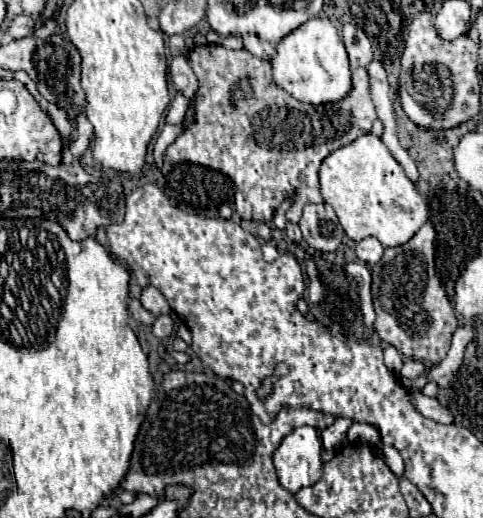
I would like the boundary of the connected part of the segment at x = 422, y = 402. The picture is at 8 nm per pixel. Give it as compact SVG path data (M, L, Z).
M419 390L411 392L411 398L413 398L415 408L417 408L425 418L431 418L431 420L435 420L435 422L439 422L439 424L453 424L453 420L455 420L453 414L451 414L443 404L439 404L437 398L429 398L429 396L421 394Z

